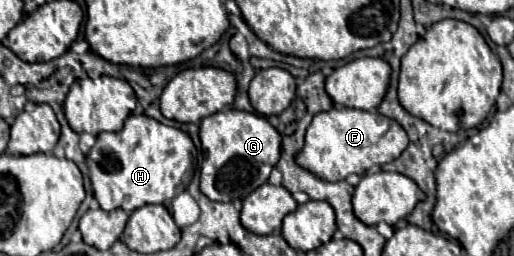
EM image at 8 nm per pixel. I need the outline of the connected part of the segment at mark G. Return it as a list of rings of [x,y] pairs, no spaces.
[[[225,109],[201,121],[201,147],[205,153],[201,165],[201,193],[211,201],[233,201],[247,197],[255,187],[267,183],[271,169],[279,161],[281,135],[271,123],[257,113]]]

